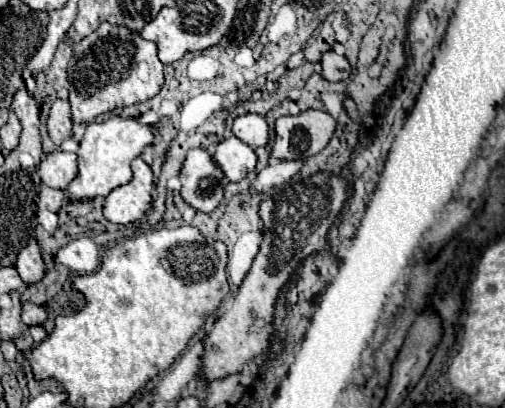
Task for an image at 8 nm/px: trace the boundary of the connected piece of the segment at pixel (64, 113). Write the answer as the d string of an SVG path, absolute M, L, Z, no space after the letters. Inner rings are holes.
M57 99L49 111L49 121L47 121L49 137L53 139L55 145L61 145L63 141L73 137L73 119L69 111L69 101Z

